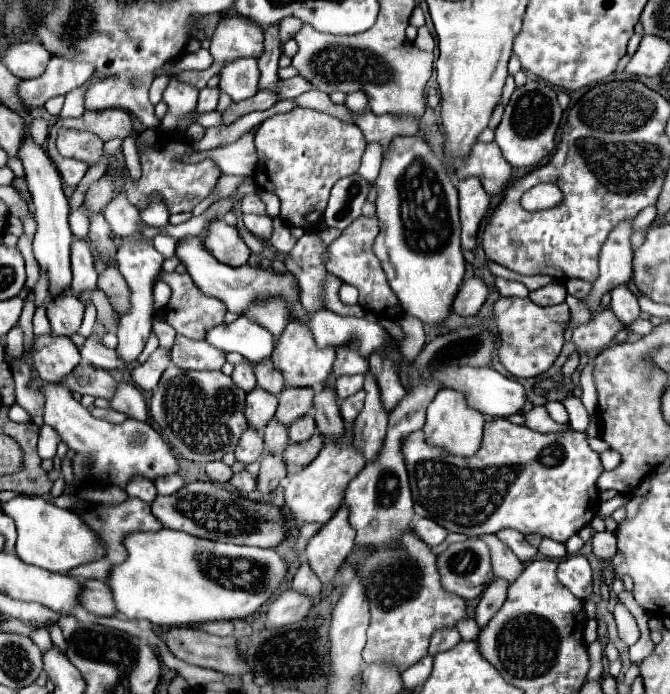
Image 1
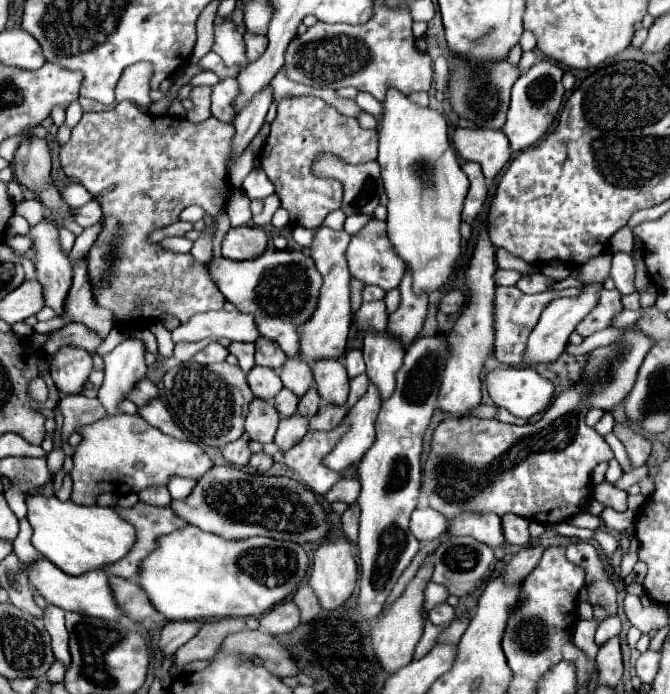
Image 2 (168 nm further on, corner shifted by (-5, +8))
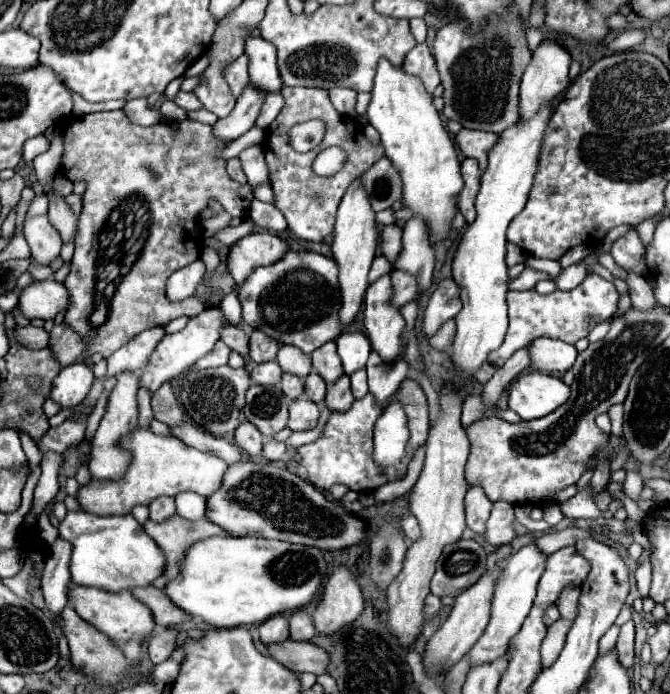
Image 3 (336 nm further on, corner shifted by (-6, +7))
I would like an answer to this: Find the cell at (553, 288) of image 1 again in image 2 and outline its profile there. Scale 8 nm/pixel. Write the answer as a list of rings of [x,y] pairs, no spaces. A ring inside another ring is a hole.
[[[537,273],[537,275],[523,275],[519,281],[517,281],[517,289],[521,289],[523,293],[541,293],[541,291],[547,291],[547,283],[551,279]]]

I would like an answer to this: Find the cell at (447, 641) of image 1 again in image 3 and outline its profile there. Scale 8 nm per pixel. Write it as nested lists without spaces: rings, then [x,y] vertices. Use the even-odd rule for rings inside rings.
[[[428,594],[428,596],[426,596],[424,614],[426,614],[428,618],[432,618],[432,616],[436,616],[436,614],[440,612],[440,608],[442,608],[442,600],[440,600],[438,596],[434,596],[434,594]]]

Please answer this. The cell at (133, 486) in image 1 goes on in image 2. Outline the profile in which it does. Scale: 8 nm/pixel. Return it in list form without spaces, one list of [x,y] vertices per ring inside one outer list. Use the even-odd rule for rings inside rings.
[[[149,487],[145,491],[139,493],[139,499],[147,505],[155,505],[155,507],[167,507],[171,505],[171,495],[167,491],[167,487]]]

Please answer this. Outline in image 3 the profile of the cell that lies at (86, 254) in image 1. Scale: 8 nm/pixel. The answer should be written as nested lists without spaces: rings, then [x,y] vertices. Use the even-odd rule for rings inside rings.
[[[56,324],[50,332],[50,350],[54,356],[58,356],[58,362],[62,366],[68,366],[76,362],[76,358],[86,350],[86,340],[82,342],[82,336],[78,336],[70,326]]]

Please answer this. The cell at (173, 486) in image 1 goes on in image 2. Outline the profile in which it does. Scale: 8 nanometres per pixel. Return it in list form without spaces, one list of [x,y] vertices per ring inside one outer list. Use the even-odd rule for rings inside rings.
[[[171,479],[171,481],[169,481],[169,493],[171,493],[171,497],[177,499],[177,501],[189,497],[191,491],[193,491],[193,487],[195,487],[193,479]]]

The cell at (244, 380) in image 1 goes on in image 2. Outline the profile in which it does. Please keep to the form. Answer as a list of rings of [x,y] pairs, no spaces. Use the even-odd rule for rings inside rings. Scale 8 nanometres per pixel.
[[[229,343],[229,353],[233,353],[237,359],[239,359],[239,367],[249,373],[251,367],[255,365],[253,361],[253,351],[255,351],[255,345],[253,343]]]

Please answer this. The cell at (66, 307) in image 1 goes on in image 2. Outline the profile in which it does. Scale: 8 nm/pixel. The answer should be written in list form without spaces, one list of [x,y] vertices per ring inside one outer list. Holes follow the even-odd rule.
[[[45,217],[41,223],[31,227],[29,237],[35,249],[37,281],[45,287],[45,303],[61,315],[61,303],[65,303],[65,295],[69,293],[73,271],[65,251],[61,249],[55,221]]]

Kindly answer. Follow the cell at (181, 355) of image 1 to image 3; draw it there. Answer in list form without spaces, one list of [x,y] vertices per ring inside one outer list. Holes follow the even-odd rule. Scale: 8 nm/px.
[[[218,340],[216,346],[212,348],[212,352],[208,352],[204,358],[200,358],[194,366],[198,370],[204,370],[204,368],[216,368],[216,366],[228,364],[228,354],[230,354],[230,348],[222,340]]]

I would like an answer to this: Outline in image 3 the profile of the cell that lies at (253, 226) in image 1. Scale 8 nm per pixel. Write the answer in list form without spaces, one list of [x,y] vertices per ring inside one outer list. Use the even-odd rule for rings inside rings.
[[[252,200],[250,206],[250,218],[254,220],[254,224],[272,230],[272,232],[284,232],[286,230],[286,220],[282,216],[282,212],[274,206],[274,204],[266,204],[260,200]]]

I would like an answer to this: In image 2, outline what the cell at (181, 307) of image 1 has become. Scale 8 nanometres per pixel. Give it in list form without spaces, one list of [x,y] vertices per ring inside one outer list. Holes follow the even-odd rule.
[[[121,101],[117,103],[111,111],[103,111],[103,113],[83,113],[81,121],[71,129],[71,141],[61,149],[59,157],[61,157],[61,165],[63,165],[63,171],[67,177],[77,177],[81,179],[83,187],[93,195],[93,199],[101,205],[101,211],[103,211],[103,223],[101,223],[101,231],[93,243],[93,247],[89,249],[87,253],[87,277],[89,277],[89,283],[91,283],[91,291],[93,291],[93,299],[99,307],[105,307],[105,309],[111,309],[113,311],[113,317],[117,323],[121,323],[121,327],[143,327],[143,325],[149,325],[151,321],[157,321],[161,315],[173,315],[177,317],[181,323],[185,323],[189,317],[193,317],[195,313],[203,313],[203,311],[211,311],[211,309],[223,309],[223,303],[225,303],[225,297],[223,293],[213,285],[211,277],[209,277],[209,271],[205,267],[191,267],[193,265],[193,257],[191,255],[181,255],[181,253],[173,253],[173,251],[167,251],[163,249],[159,243],[151,243],[149,241],[149,233],[157,231],[157,229],[163,229],[163,227],[169,227],[171,223],[179,221],[179,213],[189,207],[189,205],[201,205],[205,209],[207,215],[215,217],[223,207],[225,207],[225,195],[221,193],[221,189],[225,187],[225,165],[227,161],[231,159],[231,141],[235,137],[235,129],[233,125],[227,125],[227,123],[221,123],[217,121],[215,117],[209,117],[201,123],[191,123],[187,119],[173,119],[169,115],[165,117],[153,117],[149,115],[147,111],[139,109],[135,103],[131,101]]]

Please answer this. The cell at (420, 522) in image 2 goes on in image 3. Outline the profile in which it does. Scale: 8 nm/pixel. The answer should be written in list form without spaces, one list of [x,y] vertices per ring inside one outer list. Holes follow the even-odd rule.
[[[412,514],[402,516],[402,530],[404,530],[404,534],[406,534],[410,540],[418,540],[420,534],[422,534],[416,516],[412,516]]]

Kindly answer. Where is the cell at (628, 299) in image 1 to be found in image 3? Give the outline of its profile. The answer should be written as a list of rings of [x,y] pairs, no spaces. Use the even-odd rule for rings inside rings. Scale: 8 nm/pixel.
[[[632,228],[626,236],[618,238],[614,244],[612,244],[612,258],[614,262],[628,270],[628,272],[636,272],[636,274],[644,274],[646,272],[646,262],[644,262],[644,252],[646,248],[642,246],[636,230]]]

